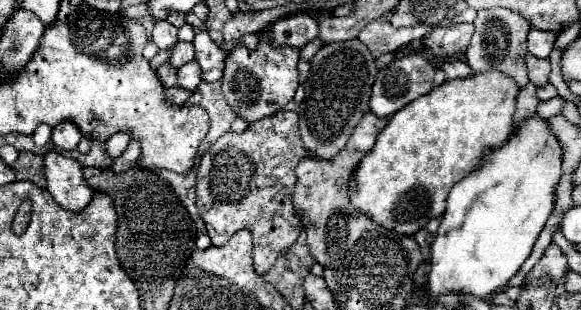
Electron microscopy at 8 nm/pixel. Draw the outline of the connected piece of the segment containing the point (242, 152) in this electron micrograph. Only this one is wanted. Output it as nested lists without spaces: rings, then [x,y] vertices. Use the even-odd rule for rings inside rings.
[[[281,110],[281,114],[265,118],[265,122],[257,122],[245,132],[227,132],[203,154],[197,172],[197,208],[213,246],[223,246],[237,230],[249,228],[255,242],[255,270],[261,276],[273,268],[275,260],[295,244],[305,228],[291,202],[297,184],[295,166],[307,156],[301,146],[297,120],[295,112]]]

